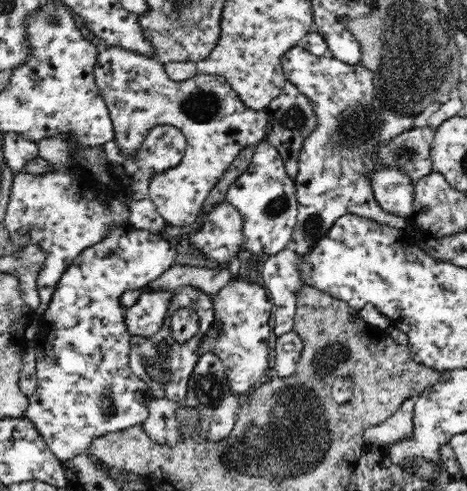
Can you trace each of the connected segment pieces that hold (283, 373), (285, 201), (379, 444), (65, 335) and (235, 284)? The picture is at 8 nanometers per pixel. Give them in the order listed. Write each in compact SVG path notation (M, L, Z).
M293 331L278 337L274 342L275 369L280 380L286 380L295 374L303 346L302 339Z
M266 140L256 145L249 169L240 174L230 185L225 200L236 207L244 219L242 248L256 254L268 254L271 257L284 250L290 242L299 209L295 179L287 173L276 147Z
M407 398L384 422L364 431L366 447L383 453L392 444L413 435L413 414L416 398Z
M130 224L112 229L100 242L82 250L82 252L74 258L72 264L68 265L68 268L64 271L64 274L60 277L56 285L48 310L37 317L38 330L31 345L31 353L34 355L36 362L37 388L35 393L29 398L29 404L24 412L24 417L28 418L28 421L32 421L32 426L36 427L40 437L46 442L48 449L61 461L67 461L75 456L86 453L86 450L90 448L92 442L94 442L96 438L104 436L104 434L128 430L127 428L129 426L142 425L148 418L149 408L147 406L152 399L152 394L149 392L148 384L138 378L138 376L135 376L129 366L128 356L131 348L131 335L128 333L128 327L126 327L126 308L122 307L122 304L120 304L120 296L127 290L144 288L144 286L150 284L152 280L156 280L163 272L166 272L166 270L174 265L176 254L178 254L178 252L176 251L174 243L166 236L162 236L160 232L155 233L146 229L137 229Z
M234 277L222 290L211 295L214 304L214 326L202 338L199 354L211 352L220 358L225 366L226 377L230 389L245 397L246 393L263 376L268 365L268 338L272 332L269 324L273 302L270 300L268 290L259 283Z

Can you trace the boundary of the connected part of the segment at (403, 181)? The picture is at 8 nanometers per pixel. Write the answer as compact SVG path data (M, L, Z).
M376 169L369 174L369 181L382 210L398 217L408 218L412 214L415 185L403 170Z

